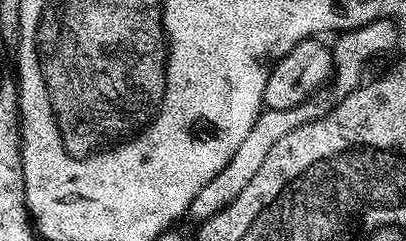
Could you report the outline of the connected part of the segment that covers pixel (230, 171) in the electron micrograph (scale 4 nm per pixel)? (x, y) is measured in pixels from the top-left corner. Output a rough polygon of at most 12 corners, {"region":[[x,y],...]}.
{"region":[[311,99],[265,108],[231,162],[195,194],[188,219],[219,214],[255,178],[271,146],[325,115]]}

